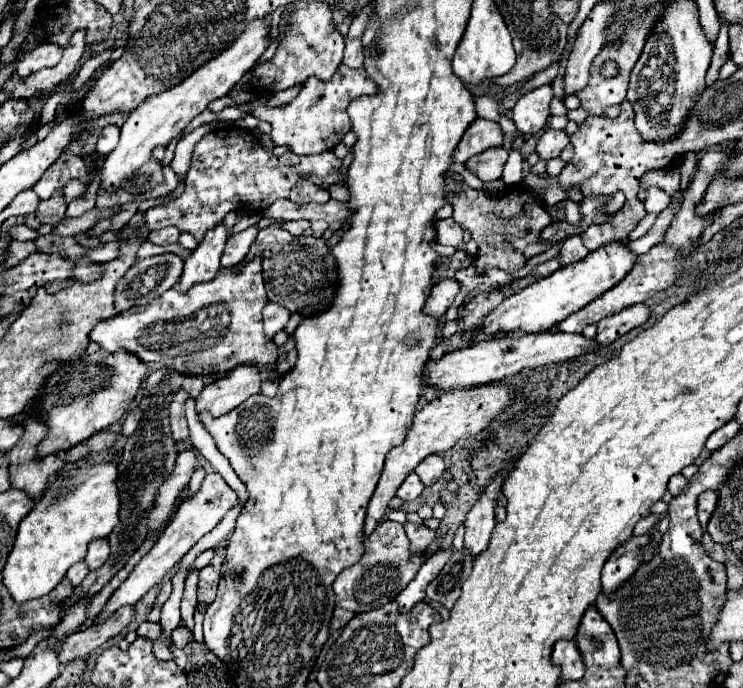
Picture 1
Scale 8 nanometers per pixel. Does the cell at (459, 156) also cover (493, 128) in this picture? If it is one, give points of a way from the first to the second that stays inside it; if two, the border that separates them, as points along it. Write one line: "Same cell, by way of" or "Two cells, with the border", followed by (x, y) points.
Same cell, by way of (472, 151)

